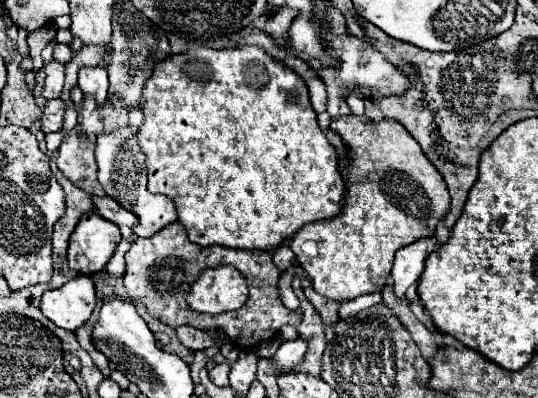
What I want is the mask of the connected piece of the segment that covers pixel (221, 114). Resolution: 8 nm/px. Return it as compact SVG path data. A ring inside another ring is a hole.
M243 45L243 47L229 47L229 49L191 49L187 53L169 55L163 61L157 61L153 75L147 79L141 95L141 111L145 115L145 123L139 129L139 145L141 153L145 155L147 167L147 189L153 193L161 193L175 203L179 223L185 225L187 235L193 243L201 247L221 245L231 249L263 249L273 251L281 241L293 237L303 225L337 217L341 211L341 201L345 195L345 179L341 177L337 165L339 157L335 147L325 139L323 131L317 123L317 113L311 107L309 91L301 75L297 75L291 67L285 67L281 61L269 57L261 47Z

